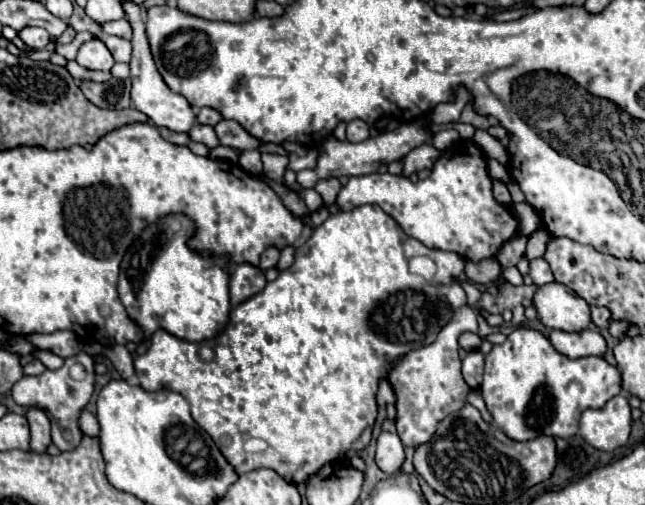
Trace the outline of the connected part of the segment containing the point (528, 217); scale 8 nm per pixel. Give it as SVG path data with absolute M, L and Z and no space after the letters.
M519 203L519 205L515 205L515 213L519 213L519 225L523 225L523 229L519 229L519 231L523 235L529 235L529 233L533 233L537 229L539 215L531 205Z

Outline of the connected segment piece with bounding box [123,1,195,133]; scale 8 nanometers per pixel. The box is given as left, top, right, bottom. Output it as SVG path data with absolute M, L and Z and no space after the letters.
M125 1L123 7L125 7L127 19L133 27L133 39L131 39L131 43L133 43L133 57L131 57L131 103L133 103L133 107L137 111L145 113L151 119L151 123L157 125L157 127L167 127L167 129L179 131L179 133L189 131L195 123L195 111L187 103L187 99L179 93L173 93L165 85L163 77L159 75L159 71L153 63L153 57L151 57L151 49L149 49L149 41L147 41L147 35L145 35L145 25L141 21L139 5Z

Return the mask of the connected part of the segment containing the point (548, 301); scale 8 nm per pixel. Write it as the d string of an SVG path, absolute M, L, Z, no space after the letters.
M547 283L537 287L533 305L541 323L559 331L583 331L591 325L589 305L561 283Z

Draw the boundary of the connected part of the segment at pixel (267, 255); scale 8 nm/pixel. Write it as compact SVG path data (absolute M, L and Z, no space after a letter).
M267 249L263 255L261 255L261 271L265 273L267 269L271 269L271 267L275 267L277 265L277 261L279 261L279 251L277 249Z

